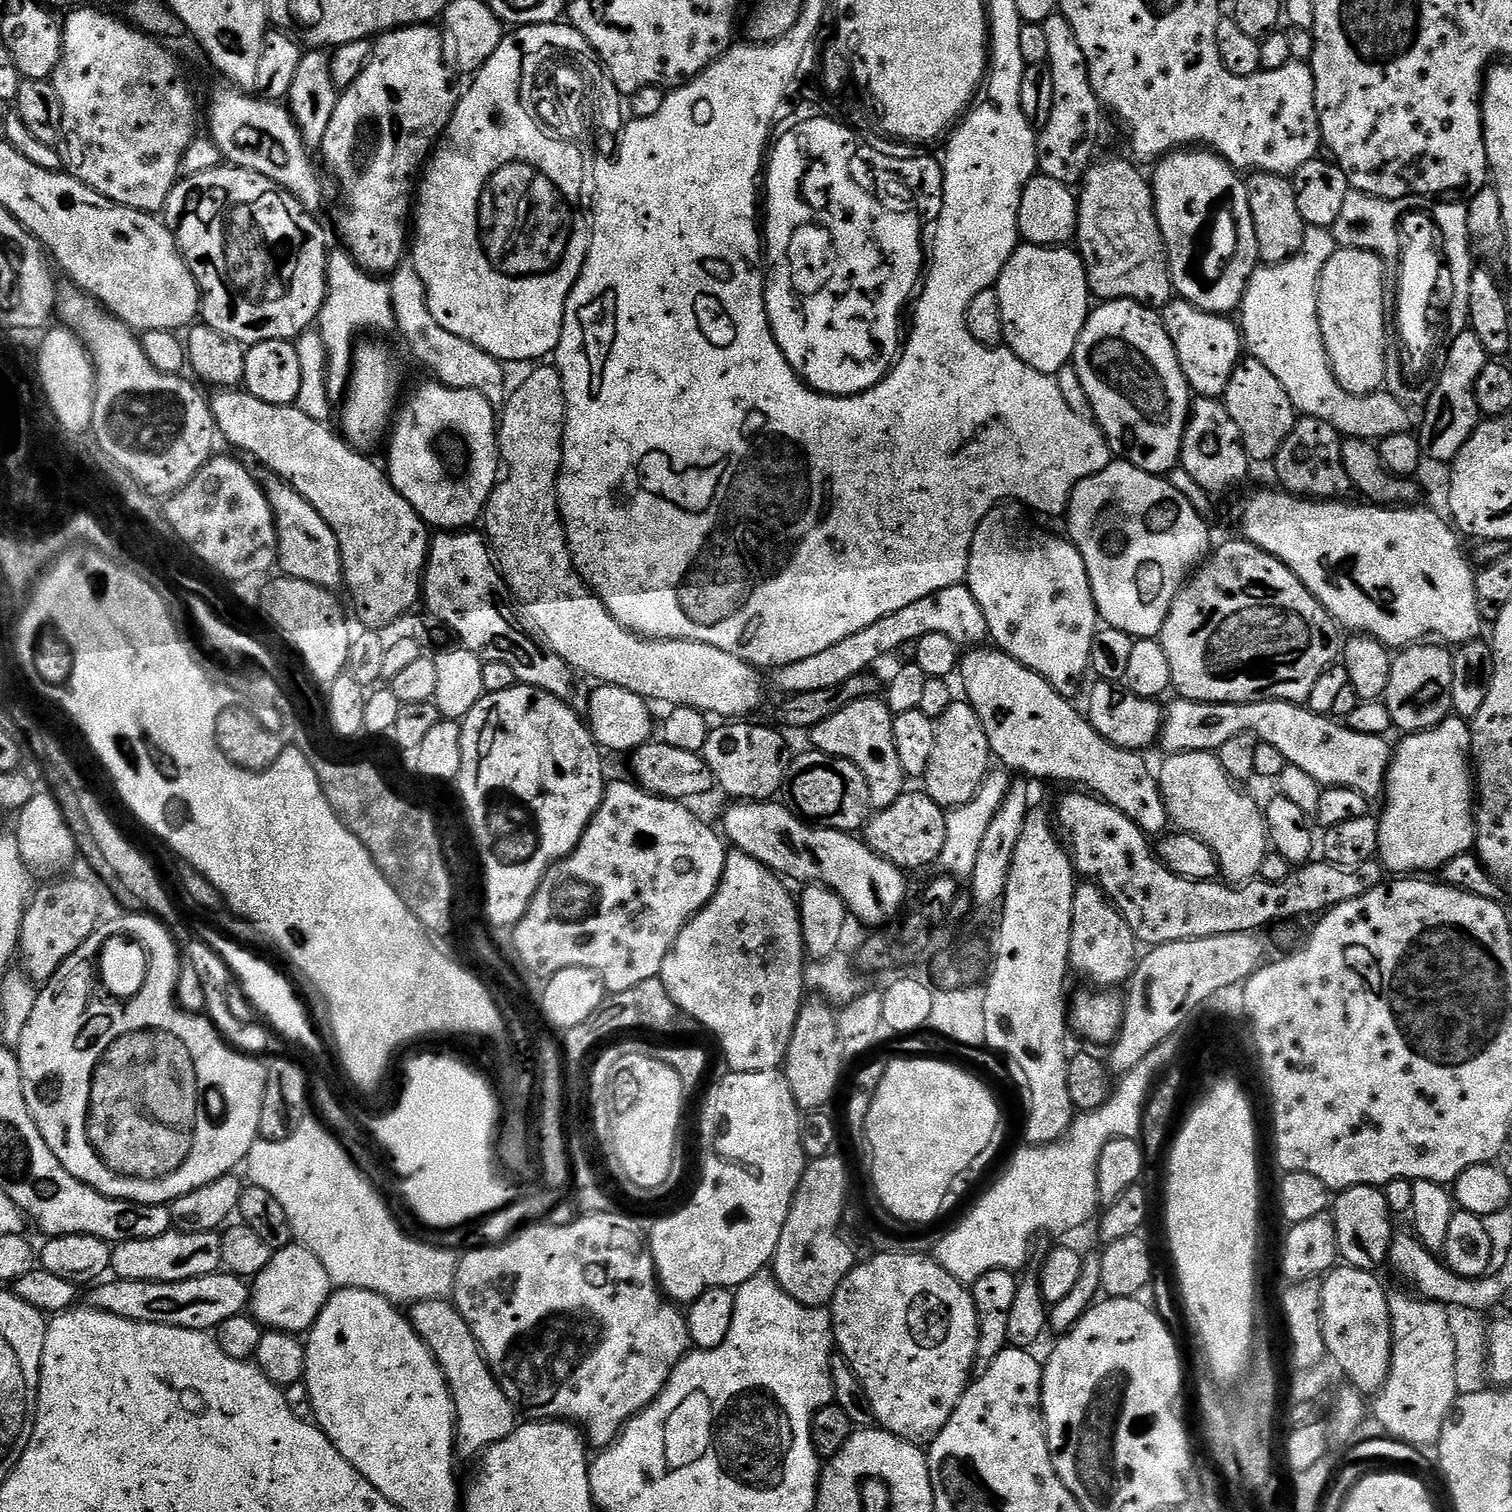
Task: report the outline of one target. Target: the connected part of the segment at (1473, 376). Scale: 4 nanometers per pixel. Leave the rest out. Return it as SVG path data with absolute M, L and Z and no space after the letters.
M1470 330L1457 331L1452 339L1452 345L1444 357L1444 369L1434 381L1436 388L1427 397L1426 407L1423 409L1424 421L1420 424L1418 439L1423 455L1432 460L1445 460L1451 462L1466 446L1466 442L1474 434L1476 425L1481 423L1480 407L1476 401L1476 383L1478 374L1490 362L1486 346L1478 339L1478 334Z

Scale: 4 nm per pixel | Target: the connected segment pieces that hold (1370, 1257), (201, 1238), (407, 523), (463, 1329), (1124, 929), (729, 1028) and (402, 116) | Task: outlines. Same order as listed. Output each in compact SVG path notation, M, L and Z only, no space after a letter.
M1367 1184L1345 1188L1335 1197L1330 1208L1330 1215L1336 1227L1339 1259L1349 1268L1379 1273L1380 1267L1388 1264L1388 1251L1392 1249L1394 1213L1386 1202L1379 1187Z
M175 1230L158 1238L124 1240L112 1250L111 1271L121 1280L149 1280L150 1282L182 1282L221 1271L222 1246L220 1232L182 1234Z
M225 388L216 390L211 393L210 403L212 405L212 417L216 423L217 433L221 437L224 436L236 448L241 448L248 456L253 456L260 464L268 467L267 471L284 483L291 486L294 490L298 490L298 494L302 494L302 498L306 498L306 502L310 502L310 506L314 506L314 510L318 510L318 514L322 514L322 518L326 518L326 526L330 526L334 530L334 538L338 538L338 546L342 554L342 566L344 567L344 583L343 587L348 588L348 592L352 595L352 604L356 607L356 616L361 620L363 627L368 630L384 630L387 624L395 622L399 616L404 616L412 607L415 606L416 600L422 596L422 581L424 578L424 565L428 562L428 550L430 547L430 529L425 524L424 519L416 513L414 506L410 506L410 502L406 502L406 498L402 498L402 494L398 494L398 490L394 490L394 486L388 481L387 471L383 467L380 468L372 460L367 460L365 453L359 448L352 447L347 440L336 436L323 424L320 420L315 420L308 412L303 412L300 406L289 406L286 404L271 404L270 402L262 402L262 398L254 398L246 390L237 390L234 388Z
M423 1300L421 1304L411 1305L410 1319L412 1329L426 1342L426 1346L436 1356L438 1366L448 1383L452 1395L452 1404L456 1407L456 1450L455 1455L479 1457L485 1448L502 1442L516 1429L518 1409L508 1401L502 1386L496 1381L496 1375L490 1370L484 1352L478 1346L474 1334L470 1334L470 1326L466 1326L466 1318L458 1314L455 1303L443 1300Z
M1080 882L1077 883L1076 889L1074 890L1074 906L1070 906L1070 954L1068 955L1068 963L1073 973L1081 972L1086 979L1089 980L1089 985L1095 986L1100 990L1112 990L1120 984L1120 986L1127 985L1128 981L1132 979L1132 972L1136 969L1136 961L1138 959L1138 941L1134 930L1130 930L1130 922L1126 922L1126 918L1122 918L1122 914L1115 906L1109 902L1108 896L1102 891L1096 884L1091 882Z
M729 851L726 858L724 873L720 879L718 890L714 898L706 905L695 918L678 934L670 954L666 954L664 965L660 971L660 981L666 986L670 998L680 1007L687 1016L692 1017L701 1029L709 1028L716 1035L720 1048L724 1051L724 1060L727 1066L734 1072L761 1072L762 1070L777 1070L785 1063L785 1056L791 1036L795 1032L796 1019L799 1016L801 1005L806 1000L806 989L804 986L804 968L806 965L806 953L804 951L804 939L802 938L802 926L800 925L800 910L795 895L784 889L785 881L771 868L760 864L754 858L750 858L745 852Z
M417 26L383 33L375 41L372 58L362 74L339 93L334 118L330 118L330 126L326 126L322 153L344 195L344 213L340 216L343 247L359 268L373 274L391 274L405 259L418 177L456 109L458 92L452 89L452 76L444 61L446 44L441 33L434 29L432 26Z

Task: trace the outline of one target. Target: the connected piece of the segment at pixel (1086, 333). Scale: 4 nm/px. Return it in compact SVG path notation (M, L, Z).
M1106 300L1096 307L1089 311L1088 321L1076 343L1074 368L1076 364L1080 388L1092 407L1091 415L1108 437L1108 447L1113 453L1127 458L1131 464L1138 466L1138 470L1152 476L1164 476L1172 467L1175 469L1179 465L1182 438L1193 401L1174 342L1166 330L1163 315L1155 308L1136 300Z

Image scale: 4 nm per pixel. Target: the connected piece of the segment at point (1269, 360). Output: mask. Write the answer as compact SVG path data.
M1349 190L1346 202L1338 214L1338 222L1334 222L1331 229L1305 227L1304 241L1298 250L1286 262L1257 267L1255 274L1248 280L1248 289L1244 291L1244 302L1238 309L1239 323L1242 325L1242 340L1250 351L1251 359L1260 360L1278 382L1282 382L1282 390L1290 394L1290 402L1295 406L1301 417L1318 418L1322 422L1330 422L1334 430L1338 430L1341 437L1354 440L1379 442L1385 436L1392 436L1395 432L1407 432L1410 425L1404 416L1392 416L1388 408L1380 408L1384 404L1383 395L1355 396L1346 390L1334 378L1332 367L1326 354L1326 346L1322 342L1322 330L1318 322L1318 290L1320 289L1320 275L1330 262L1330 258L1339 247L1367 248L1370 252L1379 253L1380 228L1376 224L1388 222L1394 214L1403 208L1402 200L1378 203L1375 196L1368 196L1364 192Z

